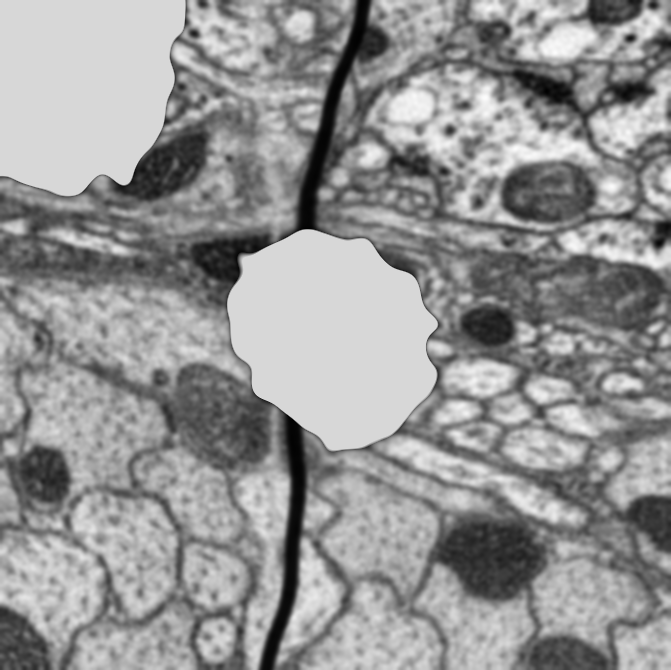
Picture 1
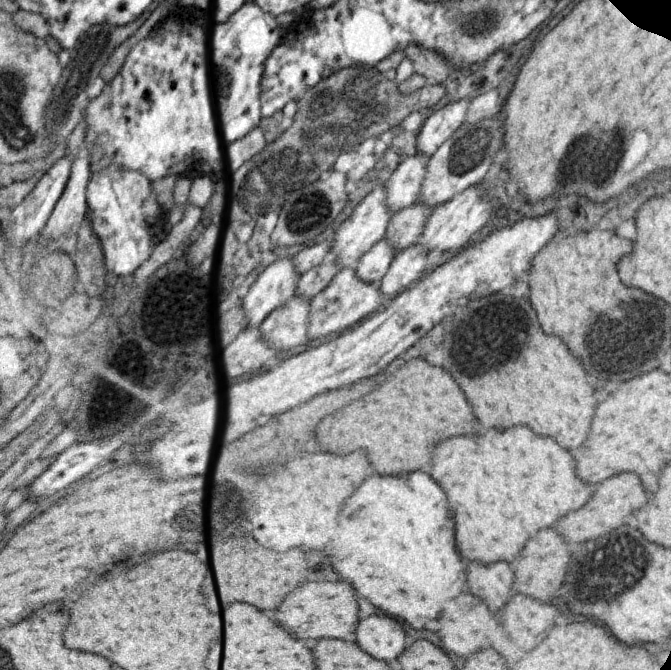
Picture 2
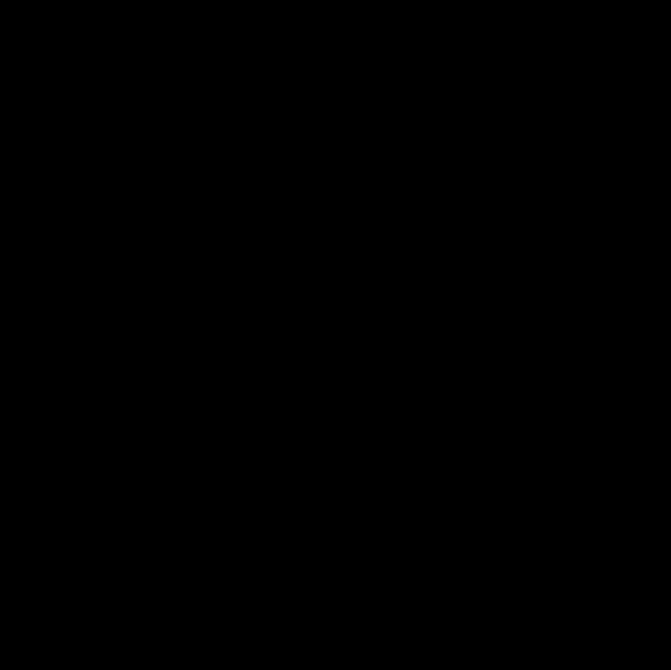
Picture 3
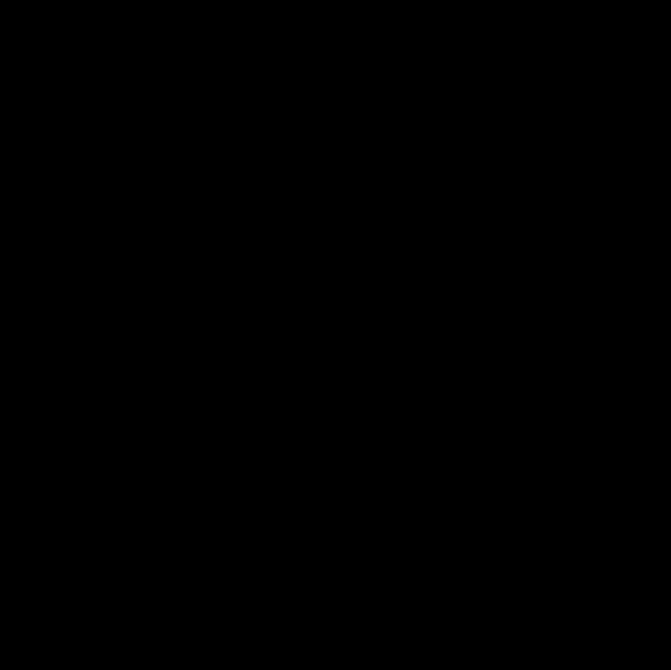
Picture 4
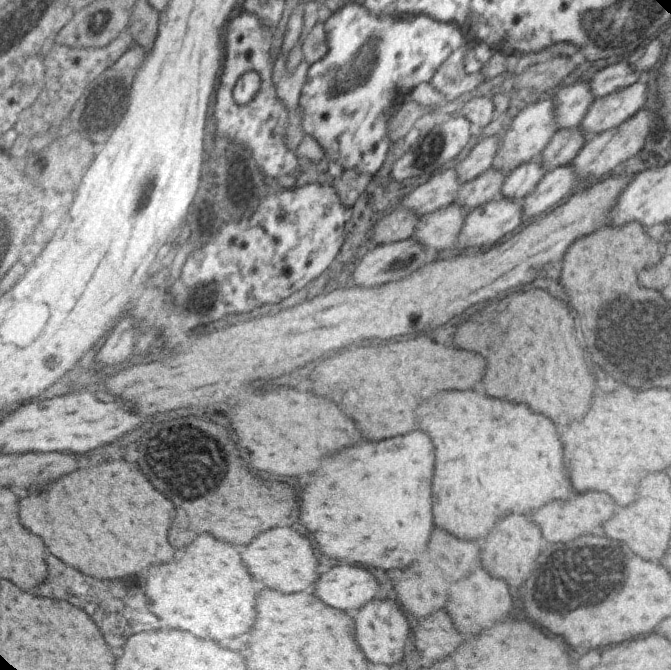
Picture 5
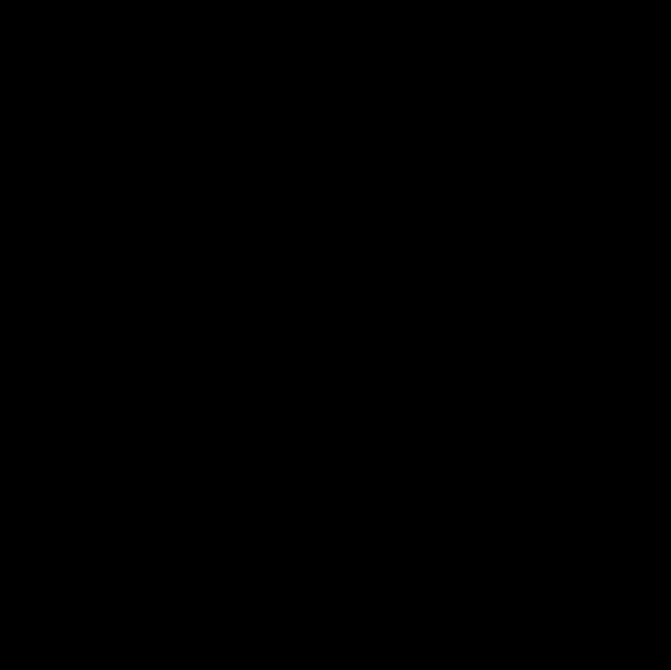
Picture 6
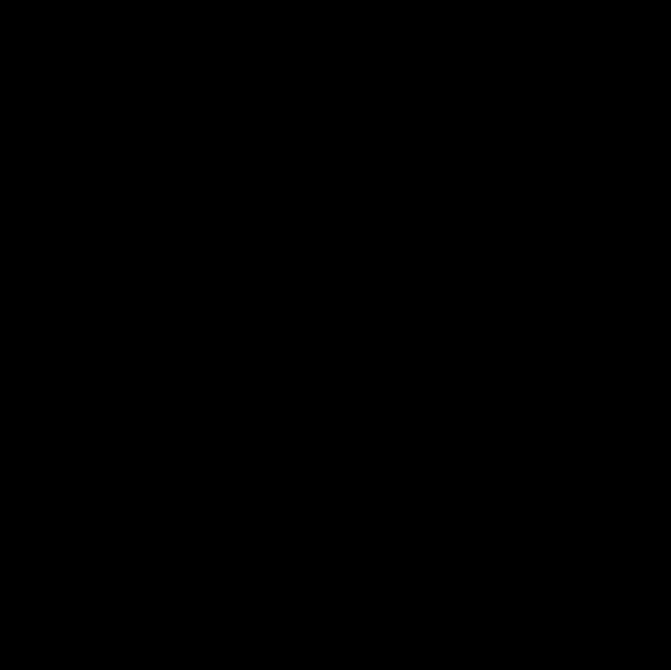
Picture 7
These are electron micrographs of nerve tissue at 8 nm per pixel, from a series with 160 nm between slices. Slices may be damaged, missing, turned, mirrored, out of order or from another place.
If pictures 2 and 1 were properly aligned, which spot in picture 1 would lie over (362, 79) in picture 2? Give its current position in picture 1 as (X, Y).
(643, 297)

